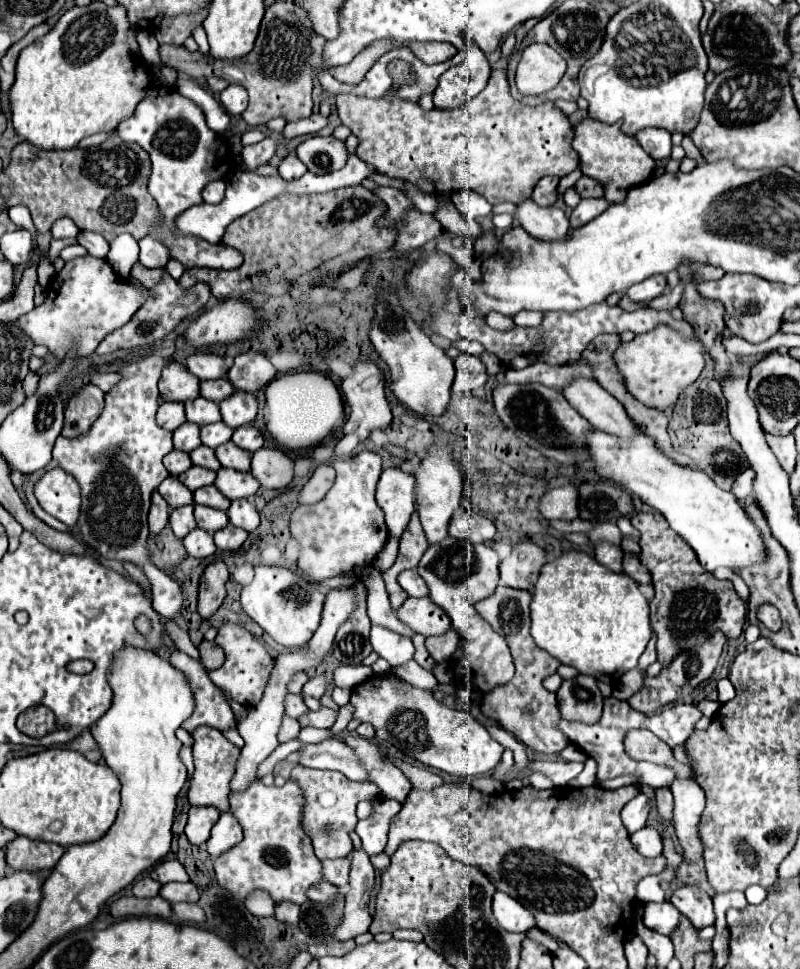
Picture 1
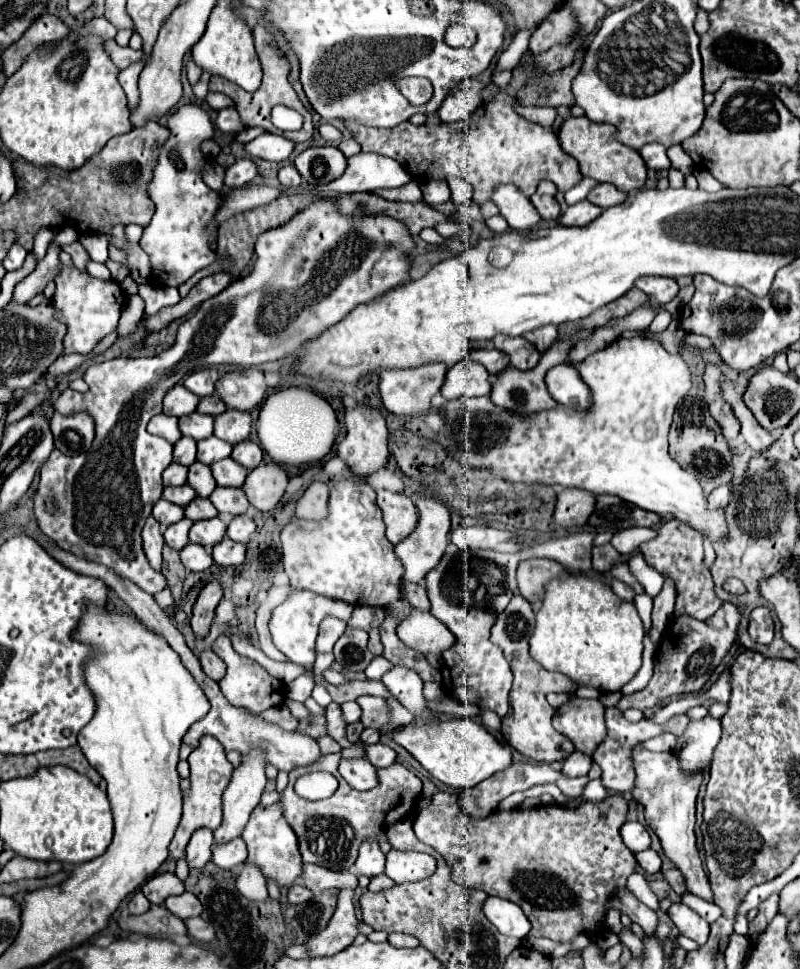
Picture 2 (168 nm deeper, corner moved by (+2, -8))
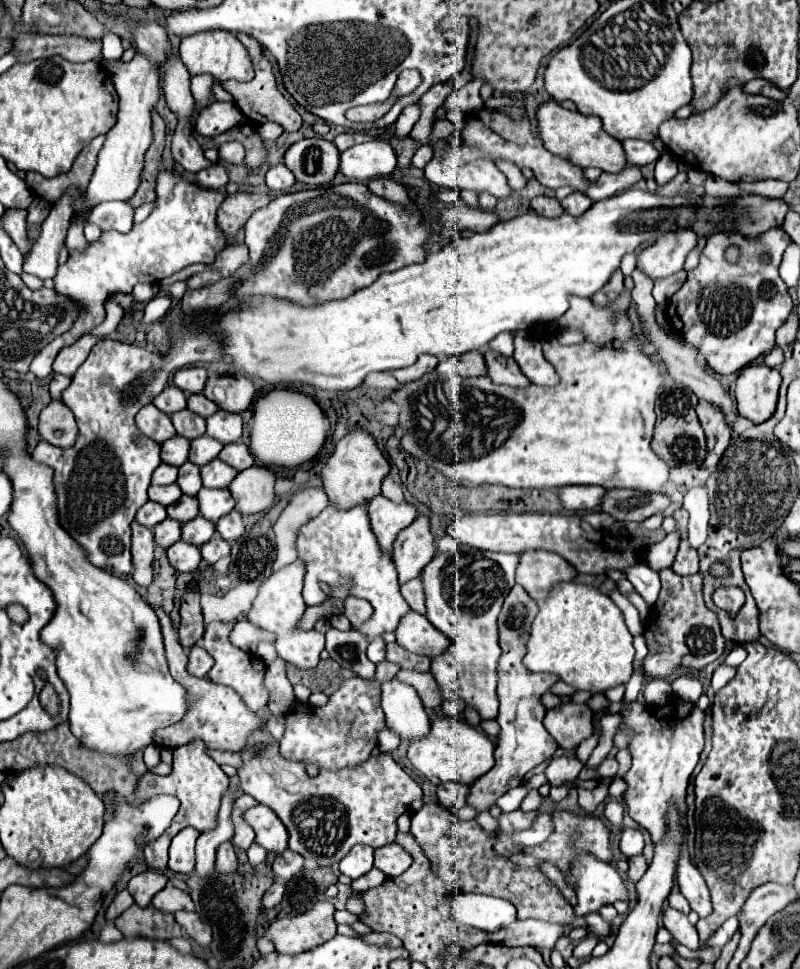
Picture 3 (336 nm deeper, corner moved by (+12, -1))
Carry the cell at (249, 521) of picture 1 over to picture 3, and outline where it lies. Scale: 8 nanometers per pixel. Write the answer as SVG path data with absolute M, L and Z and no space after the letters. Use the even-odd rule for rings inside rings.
M233 509L233 511L227 513L225 517L221 517L221 519L217 521L217 531L219 531L219 535L221 535L225 541L235 541L235 539L239 539L239 537L243 535L243 531L245 531L241 513Z

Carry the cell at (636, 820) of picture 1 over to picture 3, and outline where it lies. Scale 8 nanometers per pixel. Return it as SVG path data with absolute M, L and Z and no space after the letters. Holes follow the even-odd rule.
M623 829L619 847L627 857L639 855L643 851L643 835L641 835L641 831L639 829Z

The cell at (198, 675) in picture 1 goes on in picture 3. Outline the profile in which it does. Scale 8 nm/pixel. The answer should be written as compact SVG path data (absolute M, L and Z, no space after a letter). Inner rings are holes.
M149 603L155 611L155 615L159 617L161 623L161 631L163 631L163 639L165 639L165 651L167 651L167 661L169 661L169 669L171 675L175 677L175 681L179 681L189 695L189 711L187 715L179 721L173 723L169 727L163 727L155 733L155 743L159 747L181 747L193 739L203 739L207 743L209 749L219 749L219 751L241 751L247 745L247 739L251 733L257 731L267 731L265 727L265 719L257 713L253 713L251 709L247 709L247 705L243 705L243 699L239 697L239 693L235 693L233 689L227 689L225 685L217 685L213 683L209 677L193 677L187 671L187 651L181 647L177 631L173 631L171 619L169 615L155 603Z

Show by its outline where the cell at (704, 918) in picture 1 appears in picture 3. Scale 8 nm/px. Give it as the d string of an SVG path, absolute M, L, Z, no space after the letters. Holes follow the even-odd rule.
M667 907L663 911L663 925L665 929L673 935L673 939L689 949L697 949L699 947L699 935L697 935L697 929L695 925L689 923L687 915L673 909L673 907Z

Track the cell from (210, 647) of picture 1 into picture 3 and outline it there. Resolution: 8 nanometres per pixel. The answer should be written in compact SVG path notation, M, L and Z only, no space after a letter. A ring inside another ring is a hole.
M193 645L189 651L189 673L195 677L207 677L207 673L211 671L211 655L201 647L201 645Z

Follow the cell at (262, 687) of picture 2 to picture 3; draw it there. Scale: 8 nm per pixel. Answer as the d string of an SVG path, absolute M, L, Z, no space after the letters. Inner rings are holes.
M211 621L211 623L205 625L205 633L203 633L201 645L215 659L215 665L209 671L209 679L215 681L215 683L219 683L219 685L233 687L241 695L241 699L245 701L245 705L251 711L259 713L259 711L263 711L267 707L267 701L269 701L269 691L263 685L263 679L265 679L265 663L261 659L257 659L255 655L245 653L245 651L237 649L235 645L231 645L231 641L229 641L231 627L233 627L233 623L221 623L221 621Z

